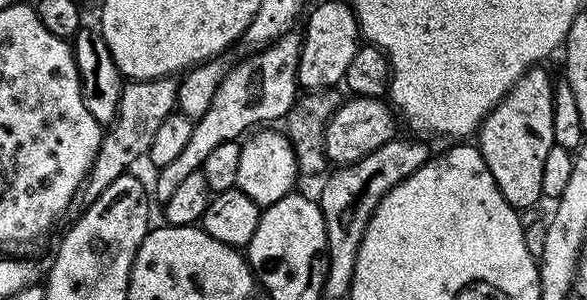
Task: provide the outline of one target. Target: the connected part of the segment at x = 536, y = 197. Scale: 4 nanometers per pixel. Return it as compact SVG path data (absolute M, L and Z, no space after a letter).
M532 67L513 83L513 87L489 111L483 124L477 130L477 148L485 159L485 167L489 167L489 175L493 175L493 183L501 191L501 195L516 211L531 209L541 201L541 167L545 163L545 155L549 155L553 139L553 115L555 114L556 86L551 86L551 77L543 67Z

